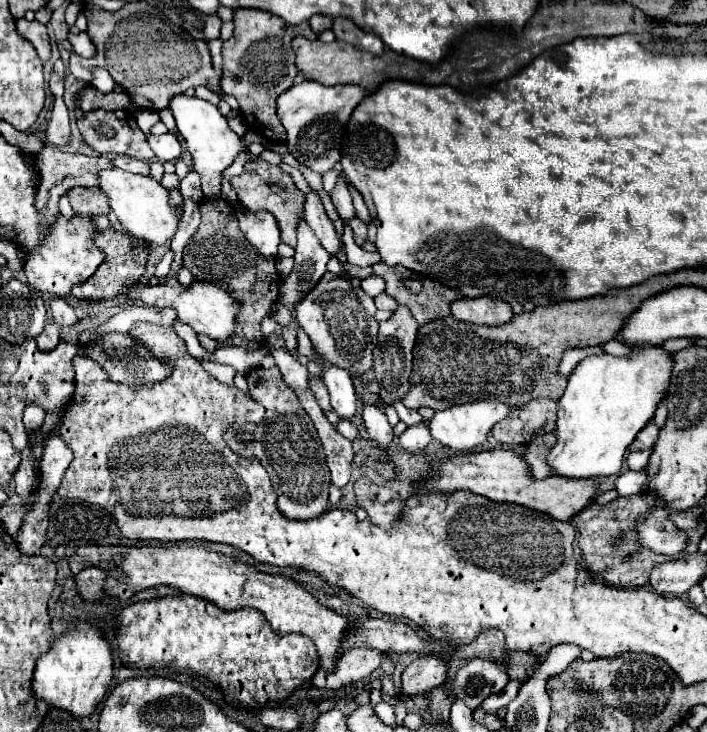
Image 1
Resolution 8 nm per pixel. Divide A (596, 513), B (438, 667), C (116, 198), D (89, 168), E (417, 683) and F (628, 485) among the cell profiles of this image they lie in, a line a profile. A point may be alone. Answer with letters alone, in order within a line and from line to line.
A
B E
C
D
F

